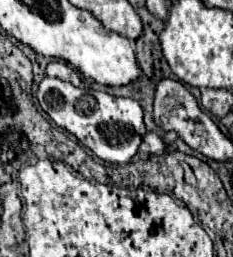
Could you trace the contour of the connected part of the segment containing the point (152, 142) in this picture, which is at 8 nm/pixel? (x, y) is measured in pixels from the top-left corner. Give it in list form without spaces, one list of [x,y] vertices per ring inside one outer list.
[[[148,132],[148,134],[144,136],[144,140],[146,140],[146,144],[150,146],[150,154],[160,156],[160,154],[166,152],[166,142],[164,142],[164,138],[162,138],[160,134],[156,134],[156,132]]]

